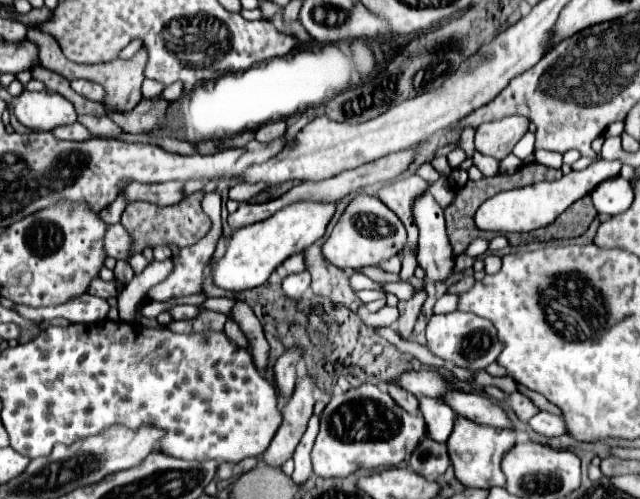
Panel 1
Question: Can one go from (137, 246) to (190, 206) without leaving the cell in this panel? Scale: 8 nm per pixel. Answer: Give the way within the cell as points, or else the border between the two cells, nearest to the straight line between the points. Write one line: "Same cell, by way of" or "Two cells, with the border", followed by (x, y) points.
Same cell, by way of (162, 226)

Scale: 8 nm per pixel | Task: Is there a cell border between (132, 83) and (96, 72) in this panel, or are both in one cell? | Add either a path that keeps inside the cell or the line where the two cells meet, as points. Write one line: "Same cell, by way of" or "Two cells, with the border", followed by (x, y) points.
Same cell, by way of (125, 79)

